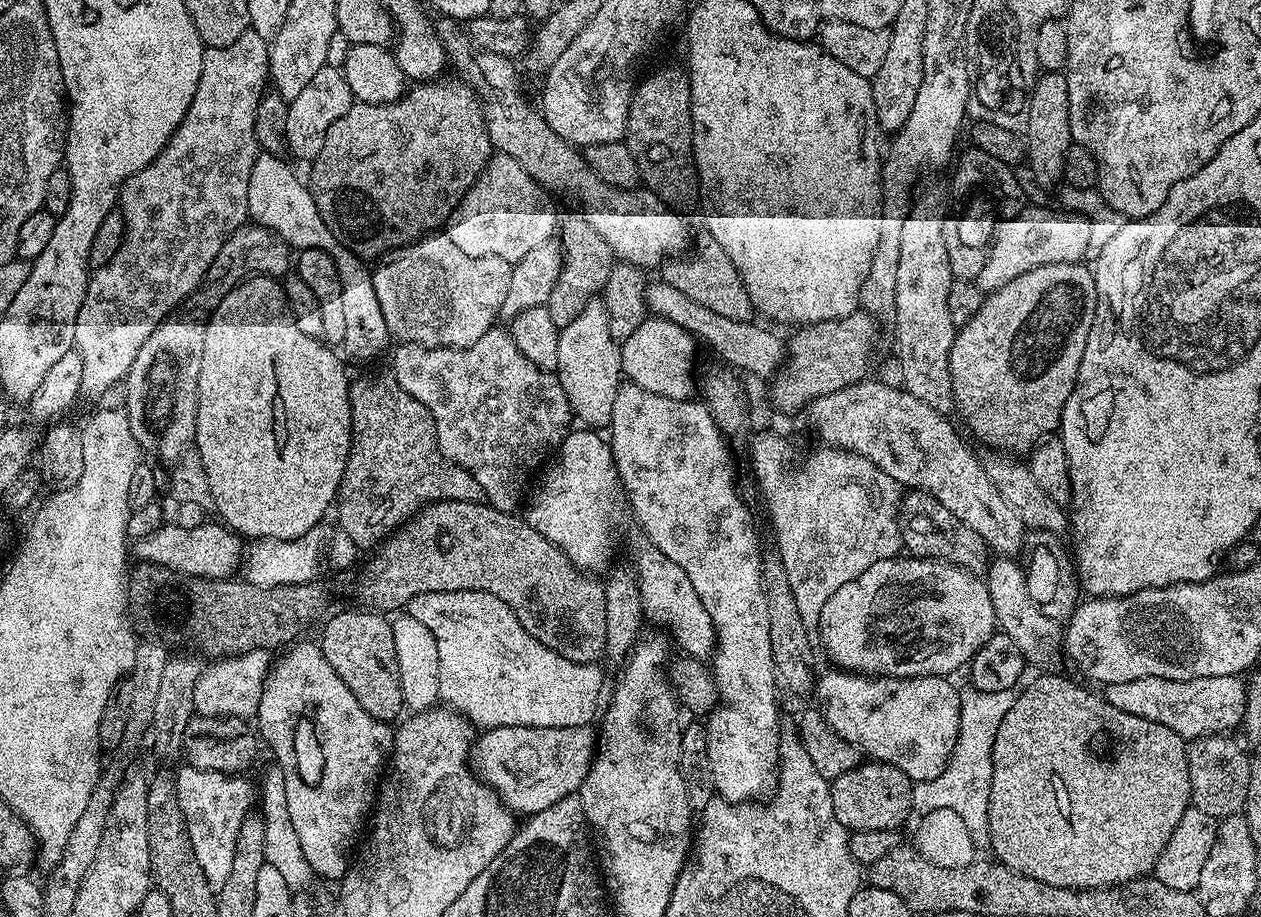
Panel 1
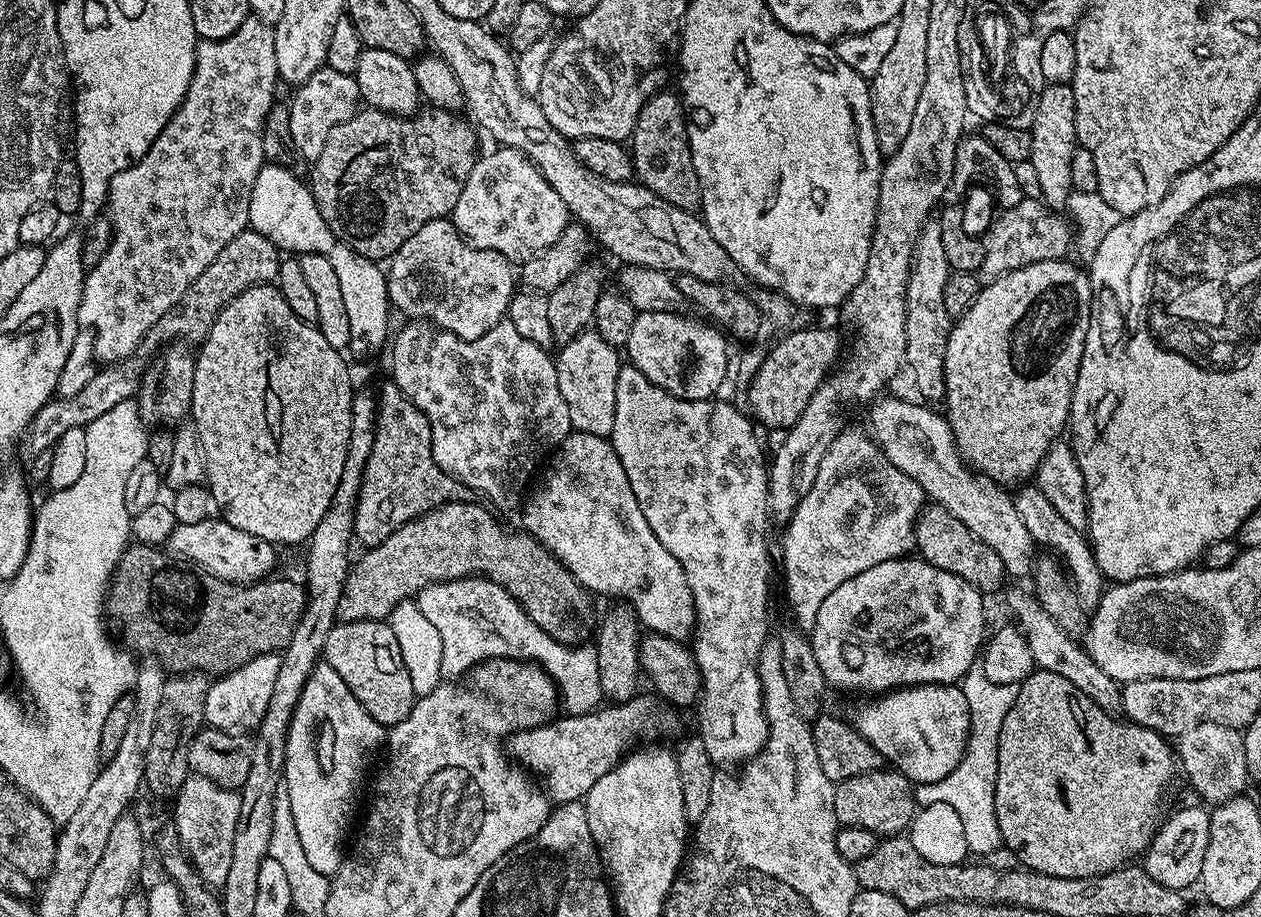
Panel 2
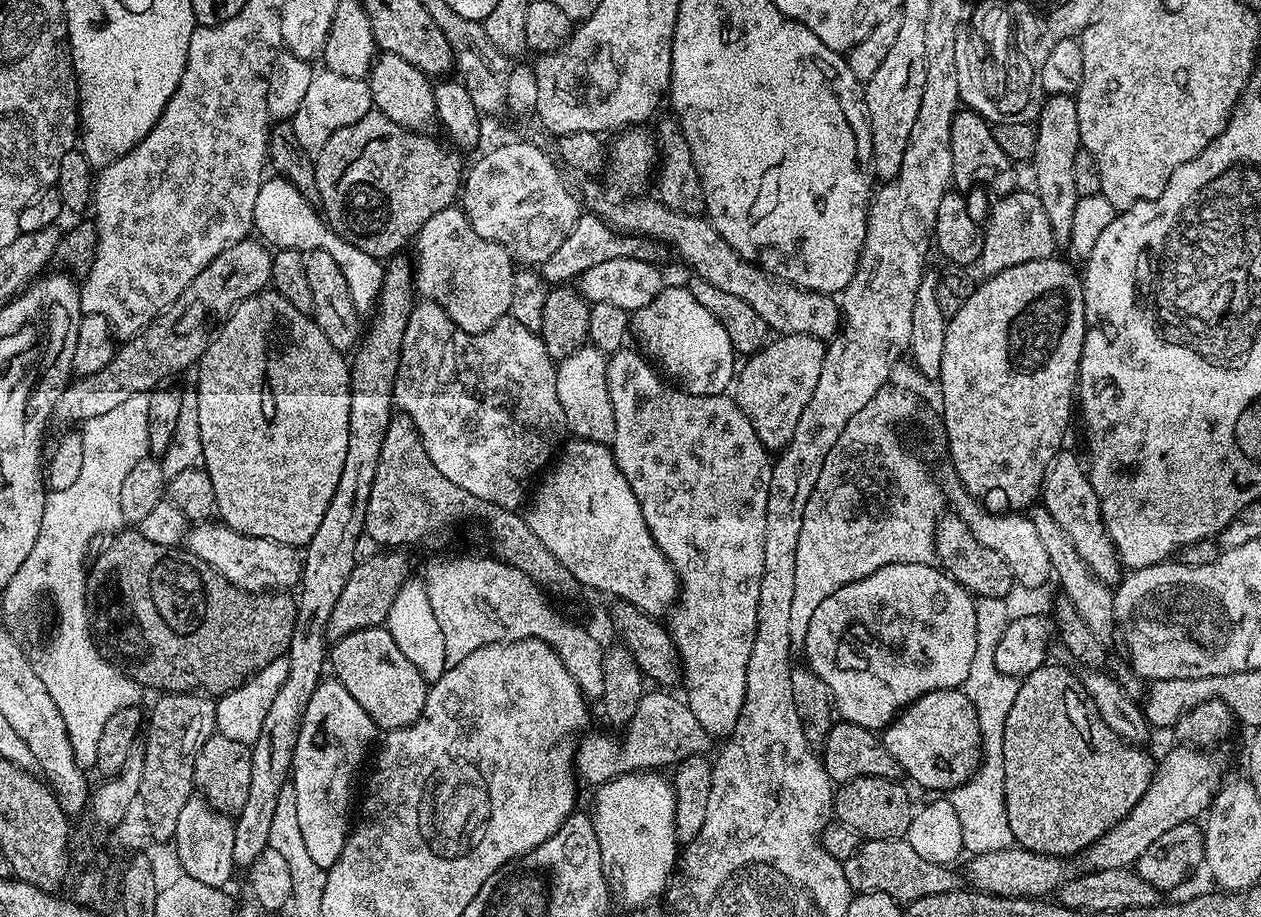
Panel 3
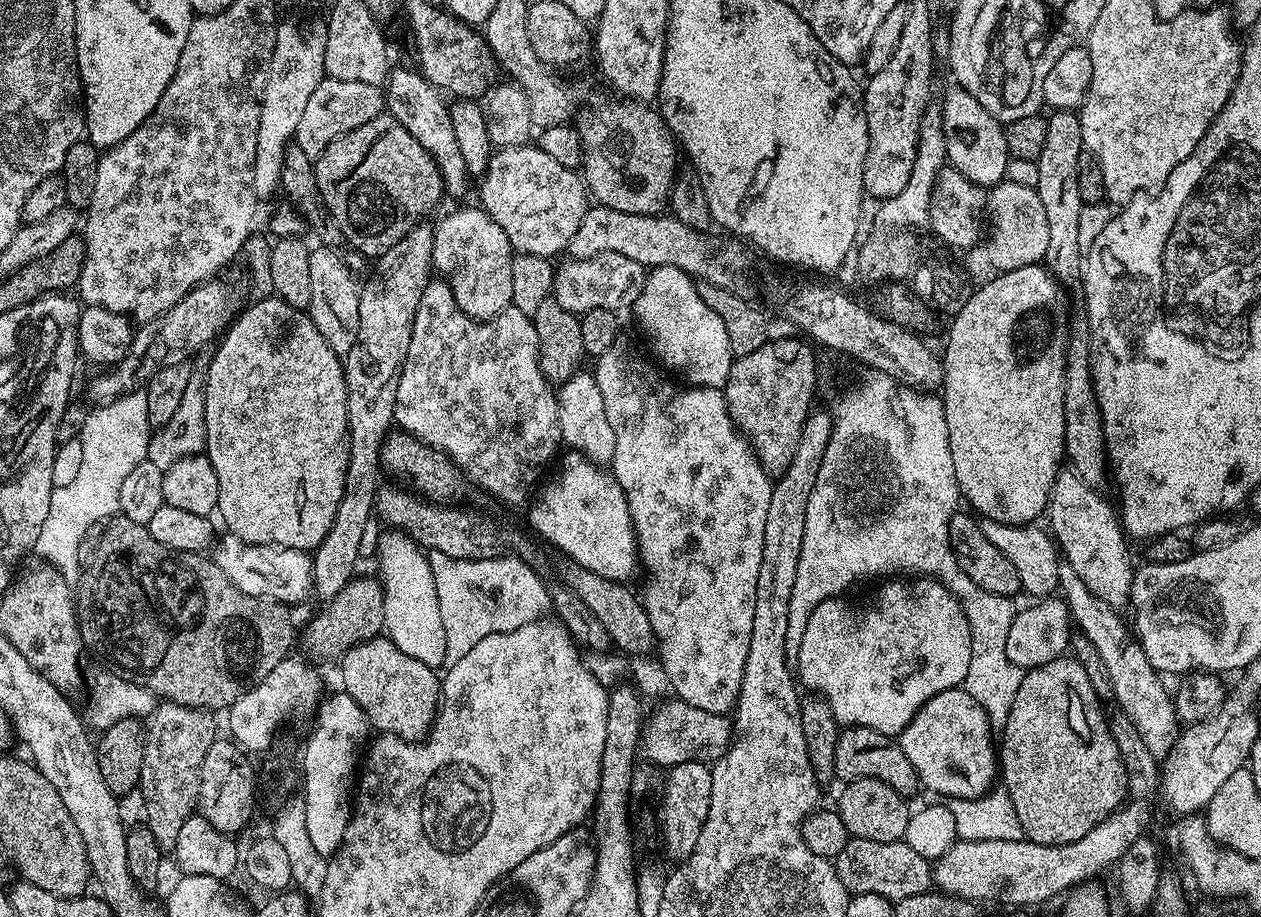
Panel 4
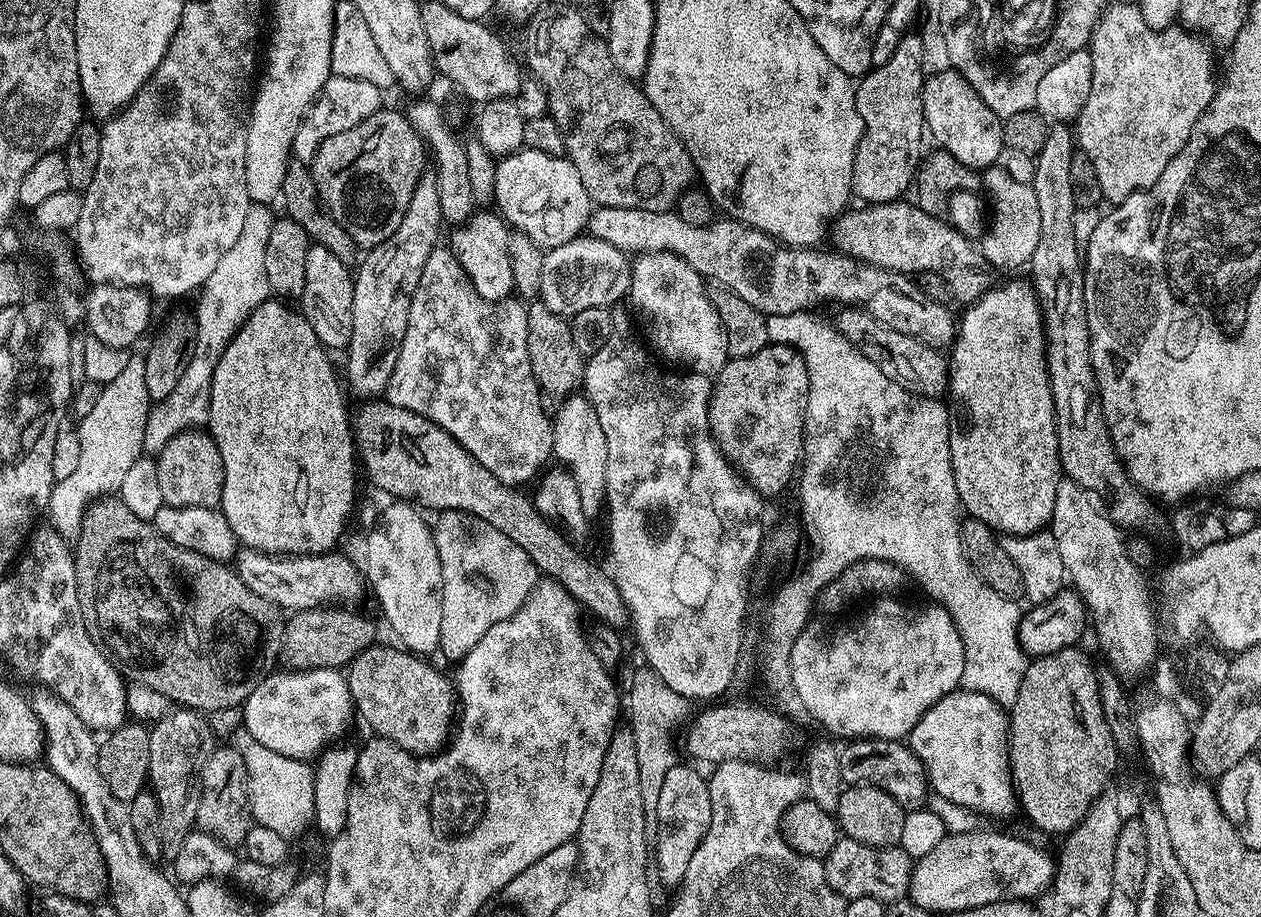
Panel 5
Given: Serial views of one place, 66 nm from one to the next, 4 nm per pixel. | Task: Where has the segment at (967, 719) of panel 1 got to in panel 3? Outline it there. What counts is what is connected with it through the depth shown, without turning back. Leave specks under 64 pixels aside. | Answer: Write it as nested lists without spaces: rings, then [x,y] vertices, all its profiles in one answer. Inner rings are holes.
[[[977,596],[975,601],[978,646],[974,646],[974,662],[970,662],[970,674],[966,674],[962,690],[970,702],[974,702],[974,710],[978,714],[980,764],[965,784],[960,784],[947,793],[946,799],[950,806],[954,806],[958,822],[962,822],[964,852],[976,856],[990,850],[1011,848],[1016,844],[1010,822],[1006,818],[1006,762],[1002,759],[1002,738],[1006,738],[1006,714],[1010,714],[1010,706],[1014,706],[1014,698],[1018,698],[1020,680],[1010,674],[1002,674],[1002,670],[994,666],[994,649],[1002,634],[1006,634],[1010,619],[1007,603],[985,596]]]

